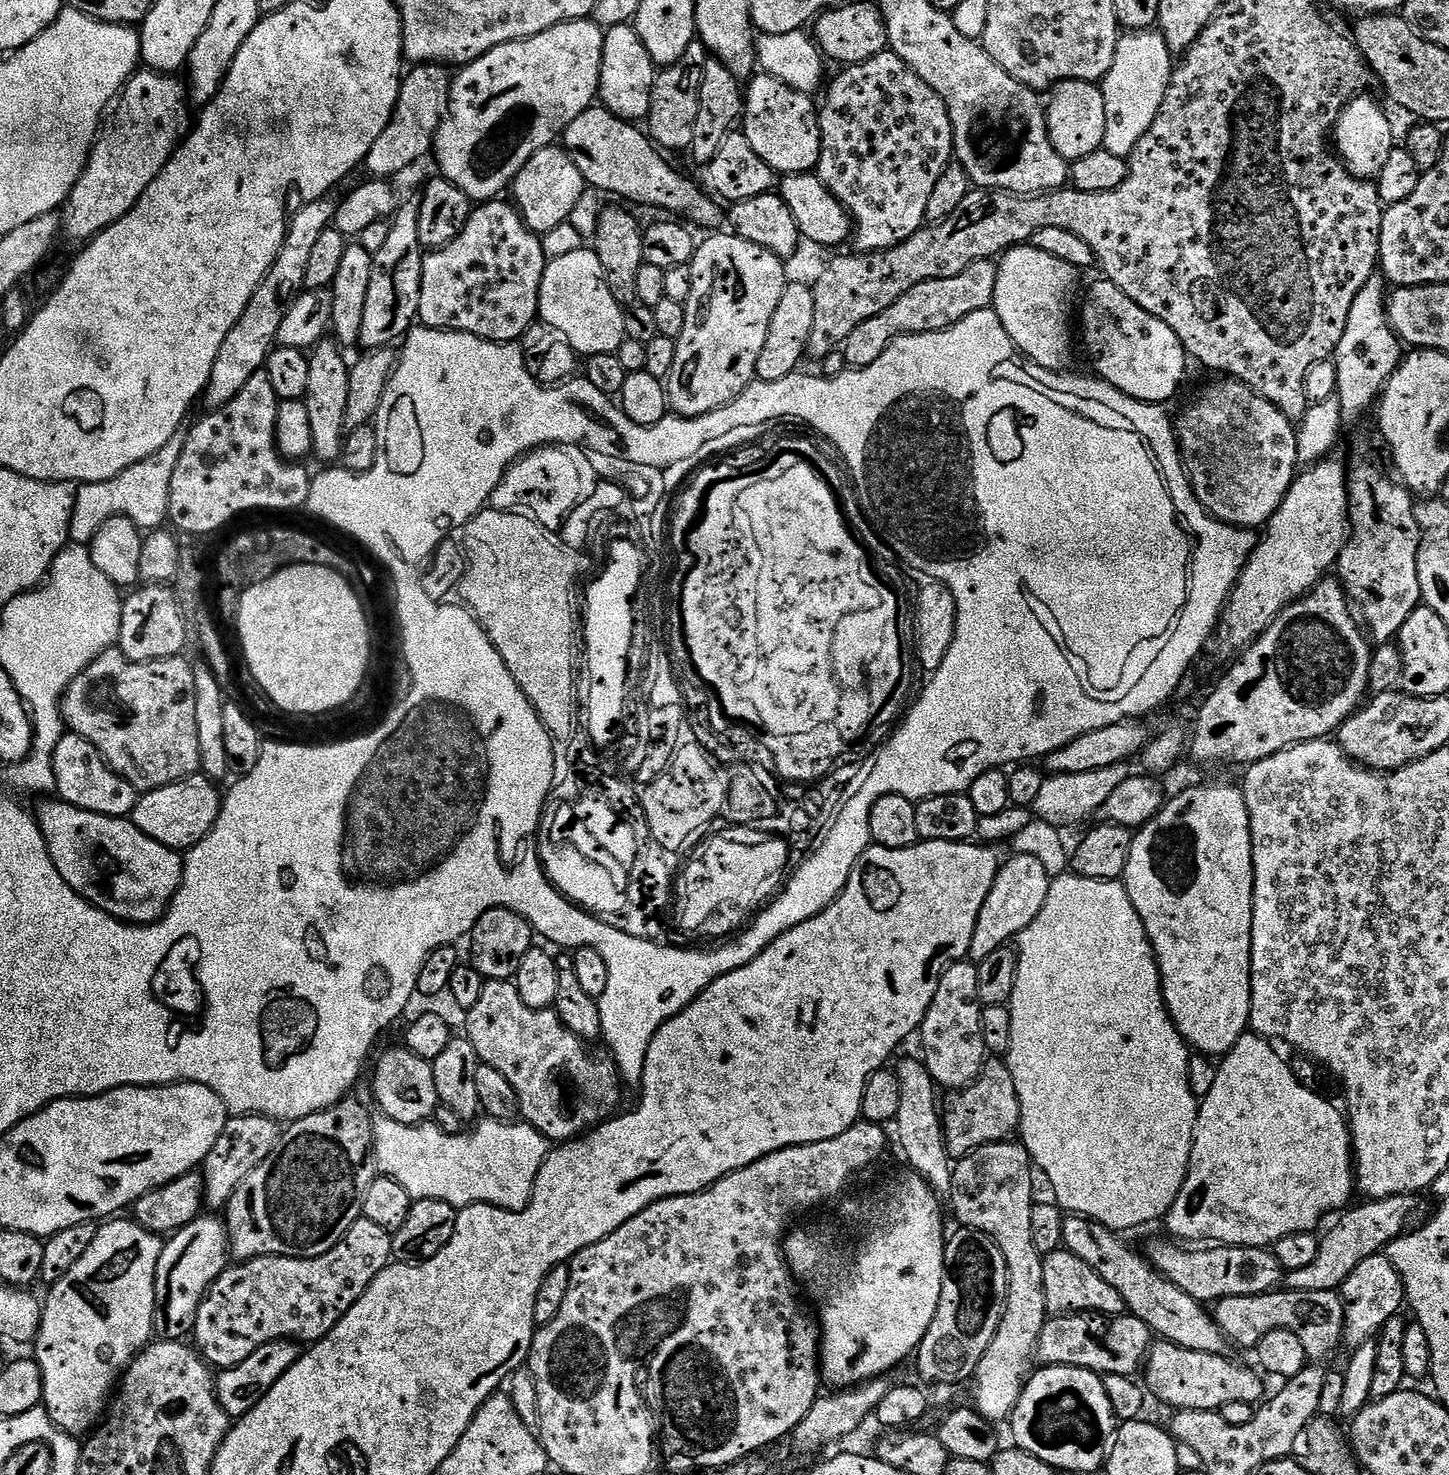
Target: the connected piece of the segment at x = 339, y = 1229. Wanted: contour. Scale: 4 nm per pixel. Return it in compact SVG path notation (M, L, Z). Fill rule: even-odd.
M349 1094L341 1103L325 1112L315 1112L301 1120L293 1120L281 1131L278 1146L270 1150L270 1158L262 1162L238 1186L226 1209L226 1227L230 1252L237 1261L259 1256L289 1256L313 1260L338 1246L342 1238L364 1215L364 1199L372 1181L378 1176L372 1126L374 1116L356 1097Z

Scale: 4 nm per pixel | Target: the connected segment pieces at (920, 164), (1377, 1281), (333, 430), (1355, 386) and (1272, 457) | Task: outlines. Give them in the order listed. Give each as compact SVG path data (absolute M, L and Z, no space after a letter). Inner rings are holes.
M886 50L861 64L847 65L837 74L836 81L832 85L830 84L827 85L827 88L829 87L828 97L825 98L824 104L822 100L822 107L818 112L820 117L820 161L814 169L815 175L819 176L820 181L834 194L834 198L838 198L840 205L851 216L856 252L877 252L883 248L893 248L895 244L901 244L906 238L910 238L910 234L925 227L928 220L926 206L930 202L930 193L934 191L934 185L938 183L938 178L942 176L942 170L946 170L946 166L953 159L952 123L950 114L946 110L946 102L942 102L942 98L938 98L938 94L934 94L934 90L930 90L930 86L926 86L926 82L922 82L922 78L918 78L918 74L914 74L914 70L910 70L910 66L906 62L902 62L902 58L898 58L891 50Z
M1387 1255L1371 1256L1366 1262L1361 1262L1346 1278L1344 1287L1339 1289L1340 1299L1344 1301L1344 1338L1343 1343L1349 1349L1355 1349L1368 1340L1375 1341L1380 1335L1380 1329L1391 1316L1397 1315L1406 1304L1404 1283L1388 1261Z
M325 338L319 340L311 349L308 356L310 366L310 379L306 385L304 405L310 414L310 430L314 442L312 451L315 459L328 460L324 462L339 461L340 452L344 449L346 429L346 398L350 391L349 361L344 361L345 349L335 339Z
M1373 274L1358 290L1354 306L1350 306L1350 318L1346 318L1346 334L1338 342L1334 353L1336 365L1336 394L1341 398L1341 414L1345 421L1356 420L1368 407L1377 403L1385 384L1402 359L1402 341L1388 322L1386 284L1379 275Z
M1212 378L1209 384L1204 384L1200 388L1200 393L1181 410L1175 413L1174 428L1178 433L1178 443L1182 453L1184 462L1184 471L1188 474L1188 481L1192 483L1192 493L1198 498L1198 502L1210 515L1212 519L1220 520L1224 524L1234 524L1237 528L1246 528L1256 530L1267 525L1268 519L1278 510L1280 503L1284 501L1284 496L1290 490L1292 481L1298 475L1298 465L1300 464L1298 456L1297 429L1294 427L1293 421L1286 418L1286 414L1282 414L1282 410L1278 410L1278 406L1274 406L1274 402L1270 402L1266 398L1262 398L1250 386L1246 386L1240 380L1231 378Z

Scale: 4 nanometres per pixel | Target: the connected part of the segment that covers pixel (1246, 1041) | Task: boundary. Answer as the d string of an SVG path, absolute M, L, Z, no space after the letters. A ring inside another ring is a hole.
M1249 1030L1234 1042L1234 1046L1219 1061L1216 1077L1210 1092L1203 1096L1198 1104L1196 1118L1196 1137L1192 1143L1190 1166L1186 1174L1186 1182L1169 1210L1166 1225L1173 1237L1180 1242L1215 1242L1220 1246L1235 1246L1237 1248L1268 1248L1274 1246L1282 1238L1299 1232L1315 1233L1323 1216L1339 1213L1353 1203L1354 1197L1354 1161L1352 1159L1352 1135L1348 1133L1348 1122L1345 1113L1339 1107L1335 1108L1324 1096L1311 1092L1298 1077L1292 1073L1292 1068L1275 1052L1273 1045L1263 1036L1257 1036Z

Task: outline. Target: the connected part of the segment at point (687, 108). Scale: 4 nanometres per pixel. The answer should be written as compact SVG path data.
M693 42L686 46L686 52L673 64L661 67L656 73L656 81L650 94L650 110L646 117L646 132L653 144L669 153L690 149L694 122L698 118L702 66L708 59L710 56L704 45Z

